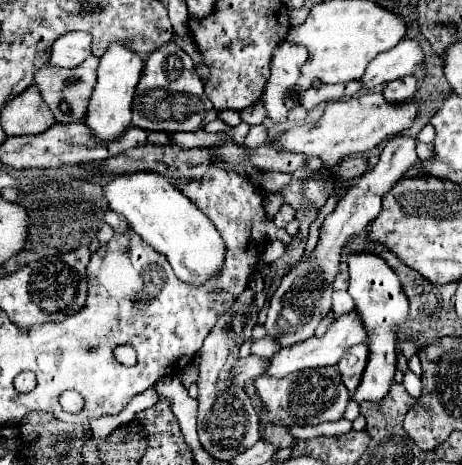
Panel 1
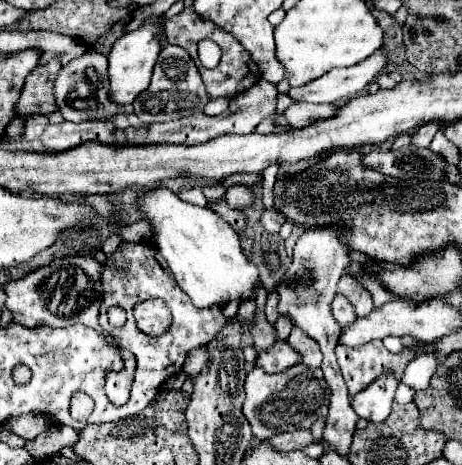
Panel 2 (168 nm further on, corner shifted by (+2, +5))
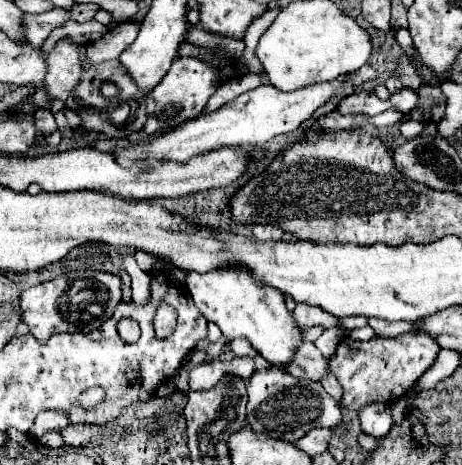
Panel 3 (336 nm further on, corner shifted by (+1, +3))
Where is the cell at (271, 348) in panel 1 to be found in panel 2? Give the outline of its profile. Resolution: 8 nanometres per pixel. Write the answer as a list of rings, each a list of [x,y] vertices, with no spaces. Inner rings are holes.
[[[279,317],[277,323],[275,323],[275,335],[279,341],[287,339],[291,333],[291,319],[289,317]]]

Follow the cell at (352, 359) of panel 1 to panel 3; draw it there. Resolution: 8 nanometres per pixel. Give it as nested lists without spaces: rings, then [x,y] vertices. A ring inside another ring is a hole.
[[[404,333],[394,339],[372,337],[370,341],[354,341],[350,337],[342,339],[336,353],[330,359],[330,369],[338,383],[344,387],[342,407],[362,409],[366,403],[392,403],[406,395],[416,381],[432,367],[440,353],[440,345],[428,333]]]

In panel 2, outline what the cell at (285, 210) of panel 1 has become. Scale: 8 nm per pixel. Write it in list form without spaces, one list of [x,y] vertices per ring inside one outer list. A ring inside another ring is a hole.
[[[267,209],[267,211],[263,211],[263,217],[261,217],[261,223],[265,225],[265,229],[269,233],[277,233],[285,221],[287,219],[281,213],[277,213],[277,209]]]

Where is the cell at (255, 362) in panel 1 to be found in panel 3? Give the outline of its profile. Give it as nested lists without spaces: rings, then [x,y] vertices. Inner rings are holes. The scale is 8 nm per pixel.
[[[302,343],[294,355],[294,361],[286,365],[286,371],[298,379],[322,381],[328,375],[328,359],[314,347],[314,343]]]

